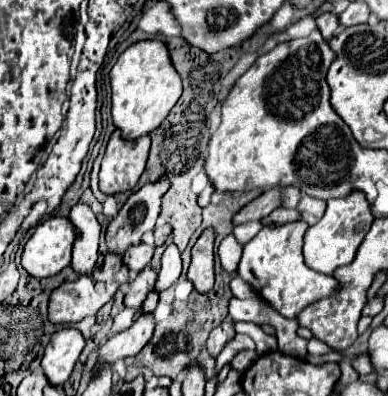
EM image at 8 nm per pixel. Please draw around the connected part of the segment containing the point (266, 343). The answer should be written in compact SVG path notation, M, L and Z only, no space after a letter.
M235 323L235 331L249 335L255 341L255 345L257 345L257 353L259 355L265 355L267 351L275 351L277 349L277 337L275 335L267 335L259 325Z

